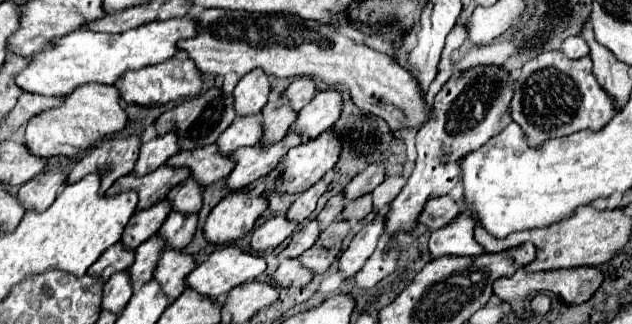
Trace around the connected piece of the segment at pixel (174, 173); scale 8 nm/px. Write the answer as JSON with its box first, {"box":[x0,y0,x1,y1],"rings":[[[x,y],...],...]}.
{"box":[137,165,189,211],"rings":[[[161,165],[153,173],[145,175],[143,179],[139,179],[141,185],[137,189],[137,195],[139,195],[137,211],[149,209],[155,203],[163,201],[167,197],[169,189],[173,189],[179,183],[183,183],[187,177],[189,177],[189,171],[185,171],[185,169],[175,169],[175,167]]]}

